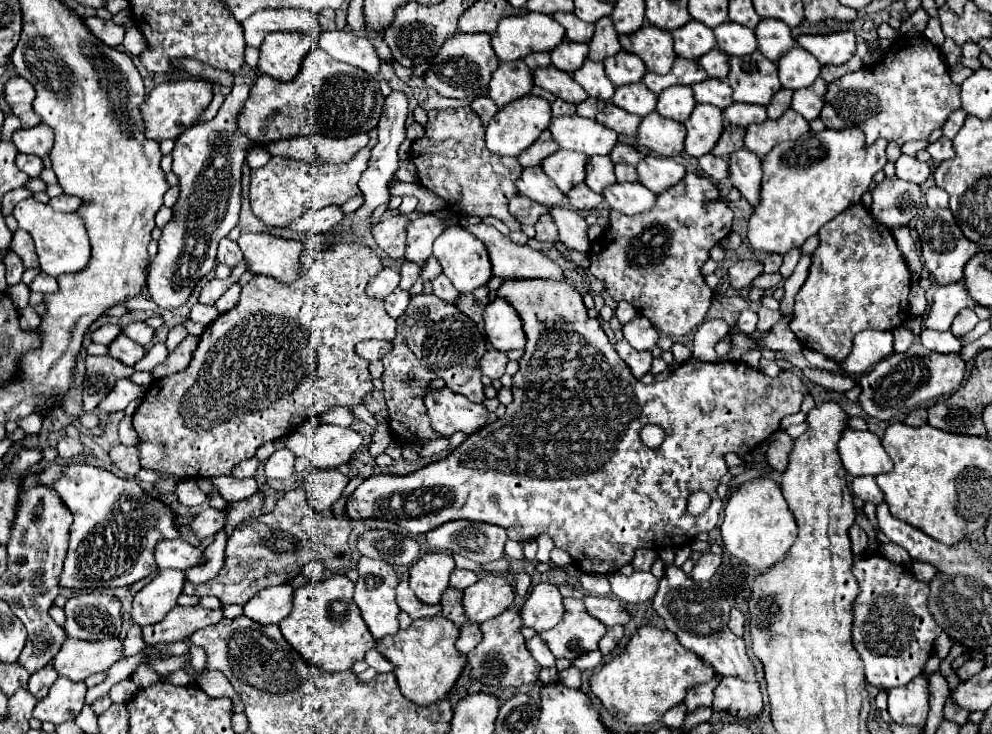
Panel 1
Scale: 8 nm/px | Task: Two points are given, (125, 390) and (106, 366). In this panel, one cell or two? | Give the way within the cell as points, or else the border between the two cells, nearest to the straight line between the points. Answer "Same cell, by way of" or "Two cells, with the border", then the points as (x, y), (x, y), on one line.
Two cells, with the border (95, 411), (99, 403), (113, 390), (115, 383), (119, 379), (129, 378)

